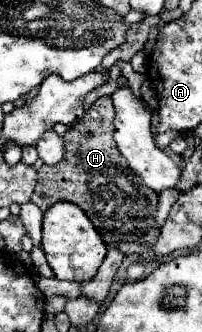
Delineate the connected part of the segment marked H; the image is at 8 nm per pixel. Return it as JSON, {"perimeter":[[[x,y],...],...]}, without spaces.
{"perimeter":[[[101,96],[81,120],[75,122],[75,128],[67,130],[65,140],[65,160],[57,166],[41,166],[37,170],[39,180],[31,202],[45,212],[57,202],[77,204],[99,230],[107,246],[115,246],[123,240],[145,242],[151,234],[155,240],[155,212],[159,194],[153,192],[143,180],[131,172],[127,160],[115,146],[113,140],[113,116],[115,108],[111,96]]]}

